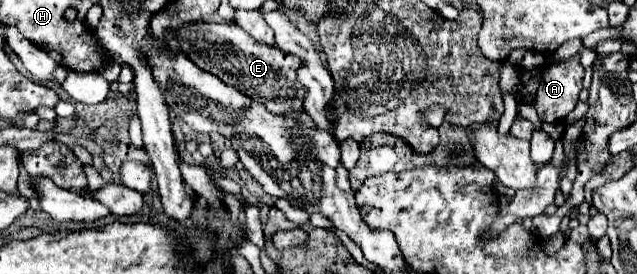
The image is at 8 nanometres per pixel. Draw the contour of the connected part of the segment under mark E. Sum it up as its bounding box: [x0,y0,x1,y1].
[178,22,306,114]

